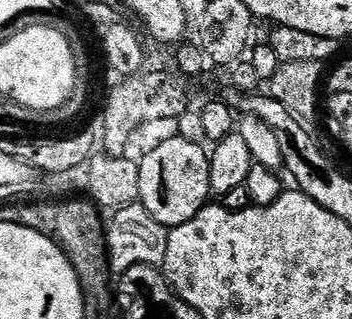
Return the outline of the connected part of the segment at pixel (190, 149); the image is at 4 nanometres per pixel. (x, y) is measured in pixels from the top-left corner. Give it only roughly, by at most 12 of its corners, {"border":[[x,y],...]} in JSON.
{"border":[[173,137],[137,163],[137,199],[159,227],[209,203],[208,152]]}

